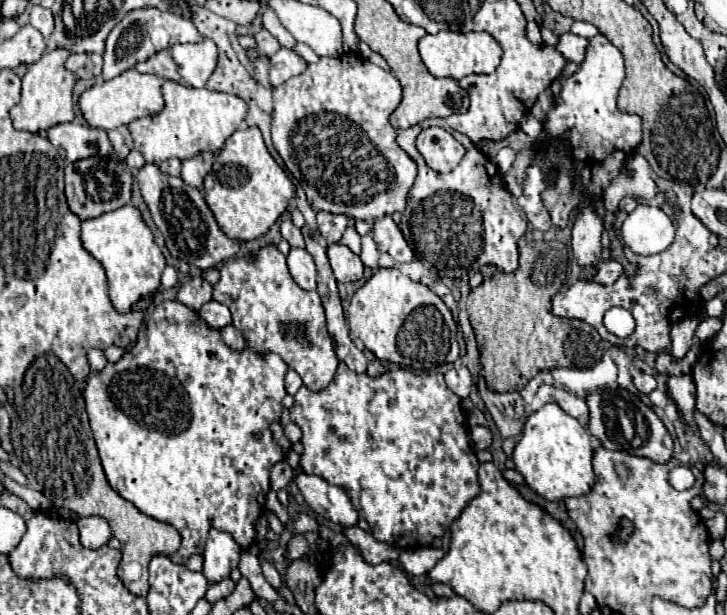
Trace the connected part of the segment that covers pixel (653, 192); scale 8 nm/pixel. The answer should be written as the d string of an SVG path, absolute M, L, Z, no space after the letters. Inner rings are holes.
M635 152L633 156L629 156L627 160L627 166L633 170L631 176L627 174L621 174L617 176L609 190L605 190L605 196L603 196L603 202L605 202L605 208L609 212L617 212L619 208L619 202L627 196L631 198L641 198L641 200L651 200L657 196L659 188L655 184L655 180L651 178L651 166L649 162L639 154Z

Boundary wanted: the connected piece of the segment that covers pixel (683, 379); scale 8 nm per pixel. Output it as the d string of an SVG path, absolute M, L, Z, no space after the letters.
M691 374L669 376L665 384L667 384L667 390L669 390L669 394L671 394L671 396L673 396L673 400L677 402L677 408L679 408L679 412L685 416L687 424L689 424L689 426L695 426L695 424L691 424L691 412L695 410L695 382L693 382L693 376L691 376Z

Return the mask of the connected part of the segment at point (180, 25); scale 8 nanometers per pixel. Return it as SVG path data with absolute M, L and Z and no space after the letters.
M145 8L129 12L109 34L105 42L105 54L103 54L103 80L111 80L125 70L133 68L137 62L147 60L159 50L171 48L177 42L203 42L205 36L199 34L195 24L189 18L177 16L175 12L159 12L157 8Z

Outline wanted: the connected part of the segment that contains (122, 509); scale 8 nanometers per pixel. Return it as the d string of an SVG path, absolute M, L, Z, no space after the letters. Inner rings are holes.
M53 354L37 356L27 368L21 388L15 392L13 406L15 412L11 414L11 442L17 464L27 476L31 488L49 496L55 508L59 508L61 496L63 508L75 512L77 516L105 518L113 530L113 536L123 544L123 560L118 568L121 581L125 582L129 592L147 596L149 560L157 552L173 554L181 546L181 536L171 524L143 514L109 486L97 454L93 432L89 428L83 394L67 366Z

